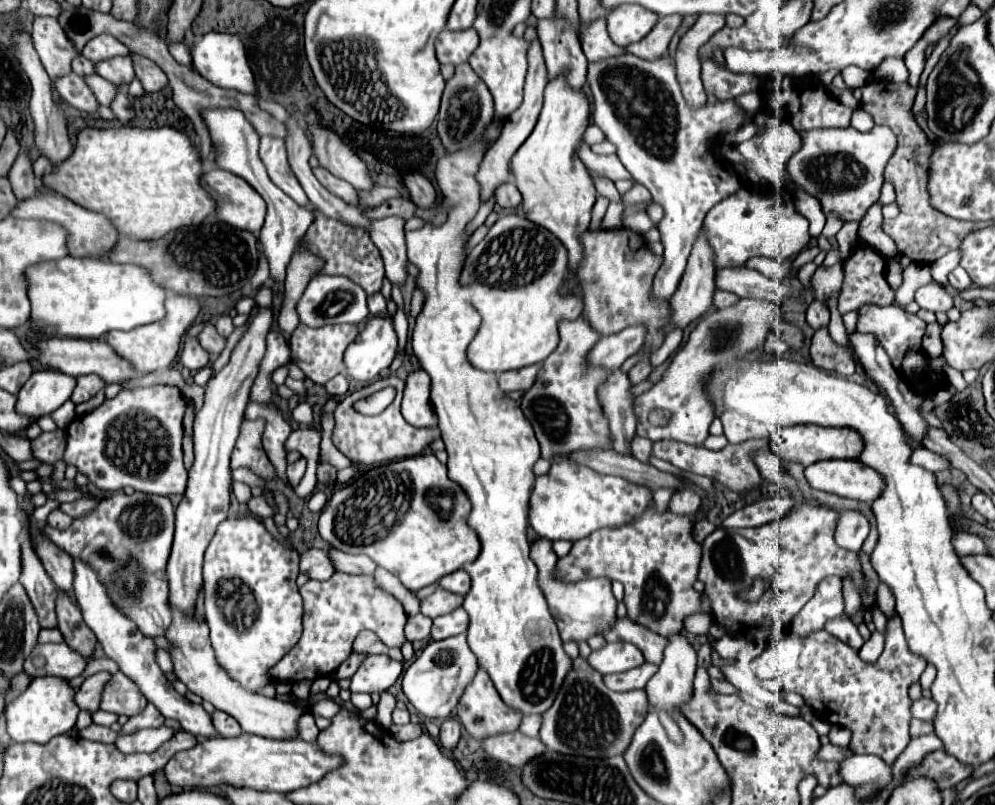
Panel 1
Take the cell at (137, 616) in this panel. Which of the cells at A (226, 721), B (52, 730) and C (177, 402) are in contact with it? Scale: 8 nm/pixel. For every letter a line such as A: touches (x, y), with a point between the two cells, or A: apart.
A: apart
B: apart
C: touches (154, 494)

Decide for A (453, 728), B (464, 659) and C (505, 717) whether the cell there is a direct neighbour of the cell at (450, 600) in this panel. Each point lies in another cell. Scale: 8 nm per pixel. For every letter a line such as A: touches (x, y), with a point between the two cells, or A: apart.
A: apart
B: apart
C: apart

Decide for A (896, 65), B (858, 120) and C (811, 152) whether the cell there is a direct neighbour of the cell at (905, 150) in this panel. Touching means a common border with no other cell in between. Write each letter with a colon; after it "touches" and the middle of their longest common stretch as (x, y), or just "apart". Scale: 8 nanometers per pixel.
A: touches (894, 83)
B: touches (868, 113)
C: touches (894, 148)

